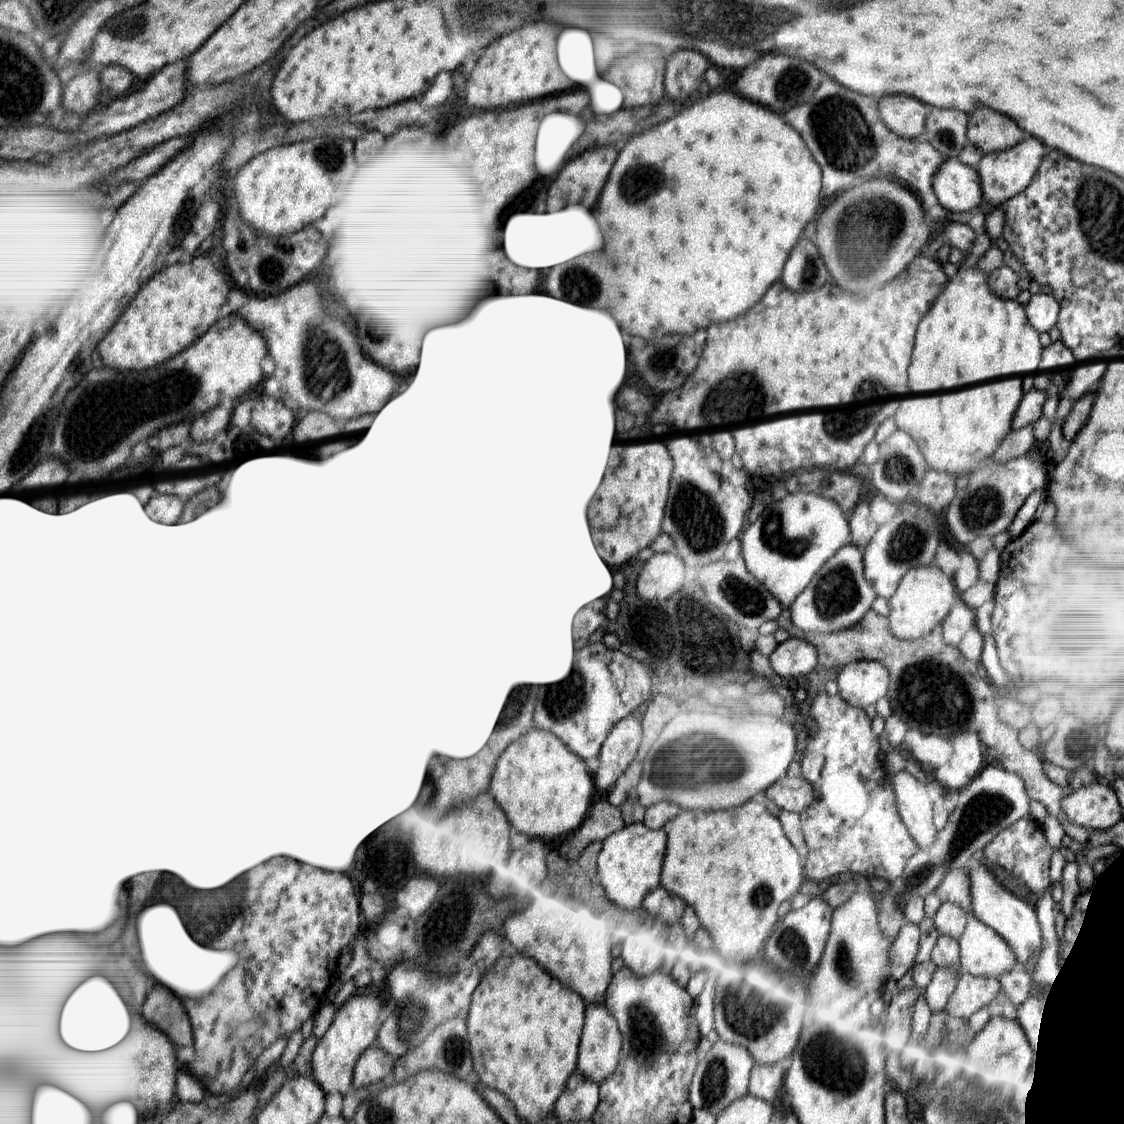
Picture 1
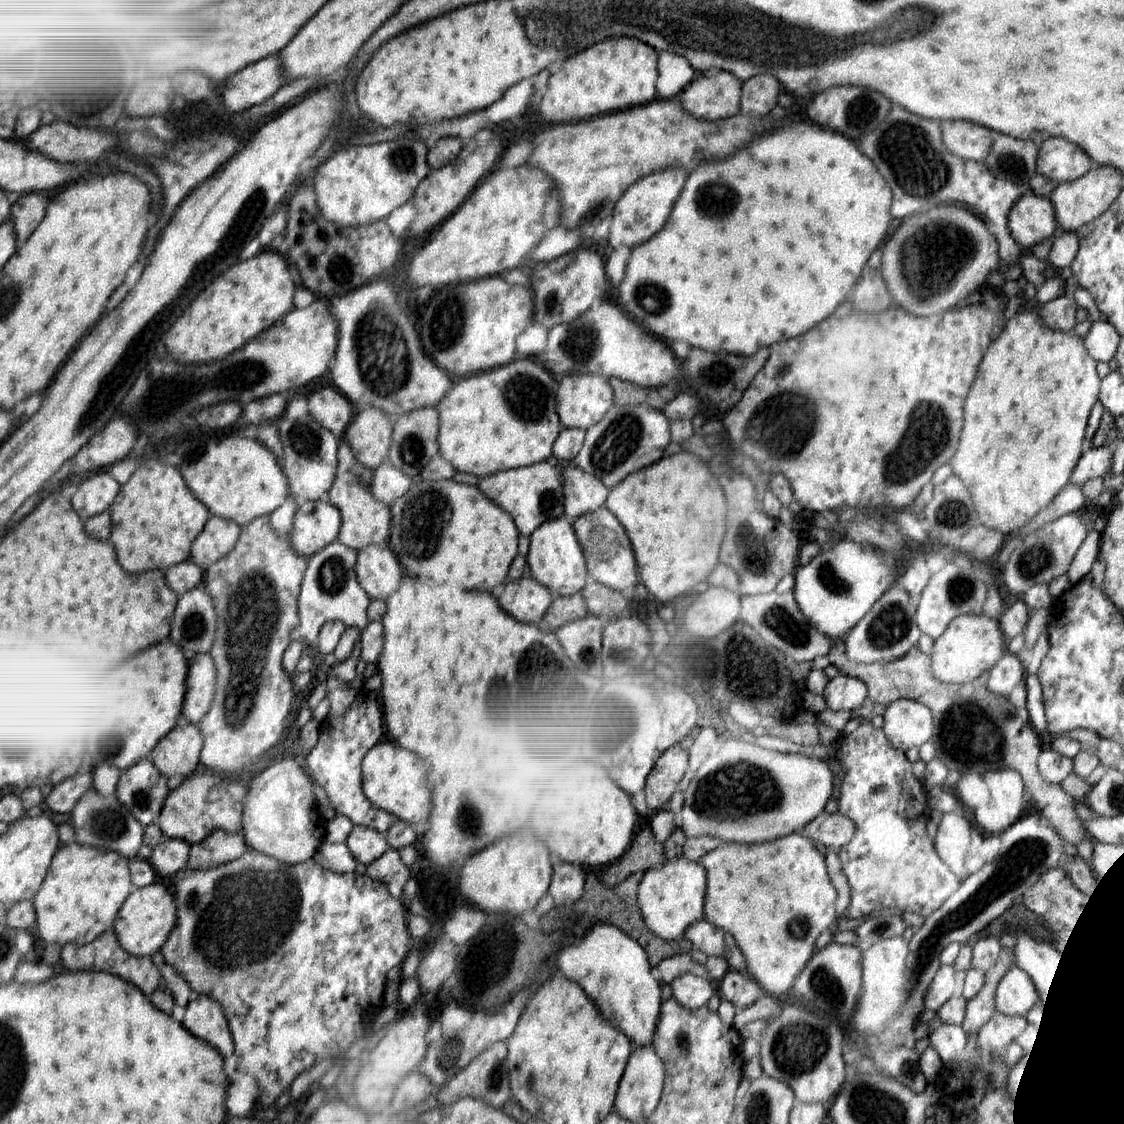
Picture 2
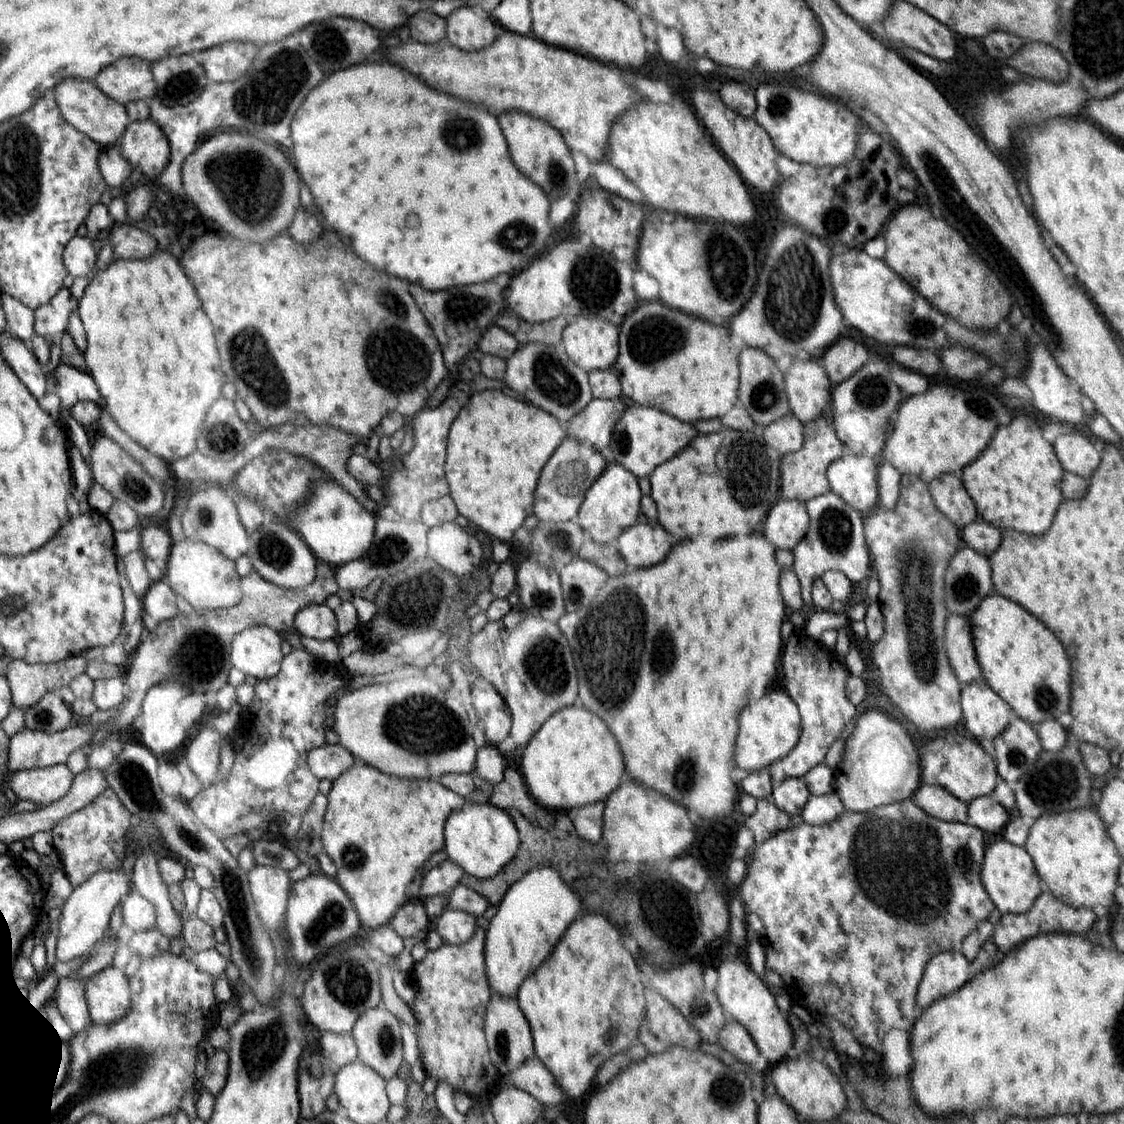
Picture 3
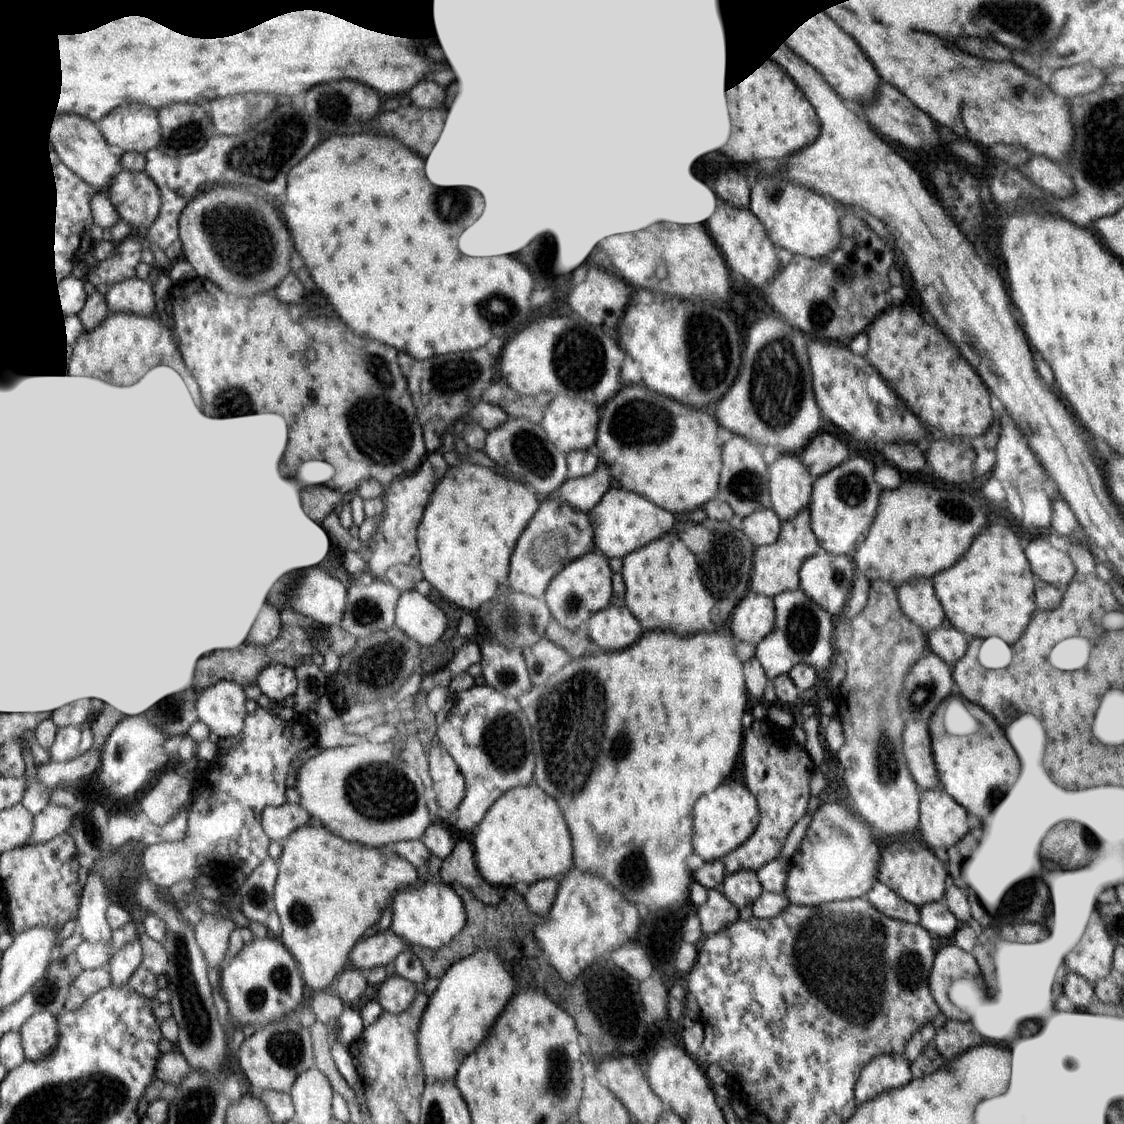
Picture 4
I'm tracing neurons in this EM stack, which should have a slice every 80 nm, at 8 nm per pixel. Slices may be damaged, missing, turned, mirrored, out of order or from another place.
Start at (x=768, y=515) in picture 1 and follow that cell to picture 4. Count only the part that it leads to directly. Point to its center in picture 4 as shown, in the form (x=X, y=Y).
(x=319, y=596)

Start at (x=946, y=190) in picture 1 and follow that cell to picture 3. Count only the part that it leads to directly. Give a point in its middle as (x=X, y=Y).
(x=146, y=147)

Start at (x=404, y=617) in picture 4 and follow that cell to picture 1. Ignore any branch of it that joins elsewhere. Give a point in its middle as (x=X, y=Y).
(x=662, y=574)

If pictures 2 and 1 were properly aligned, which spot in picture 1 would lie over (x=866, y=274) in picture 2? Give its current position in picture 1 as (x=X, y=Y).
(x=801, y=254)

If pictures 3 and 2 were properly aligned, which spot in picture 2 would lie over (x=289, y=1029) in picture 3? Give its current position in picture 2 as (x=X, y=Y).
(x=858, y=1101)

